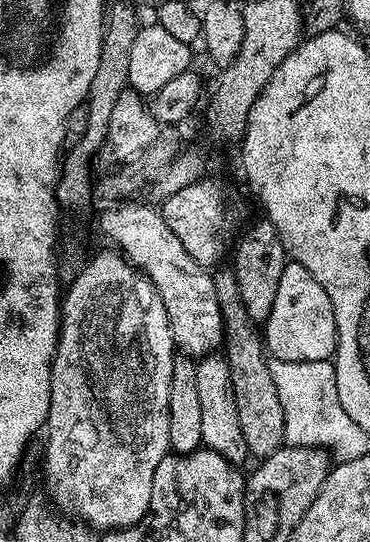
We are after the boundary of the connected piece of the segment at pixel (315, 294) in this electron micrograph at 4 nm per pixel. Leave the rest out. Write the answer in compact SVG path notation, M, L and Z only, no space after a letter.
M288 260L285 271L281 271L277 299L273 299L273 311L269 311L269 319L265 322L265 349L276 361L330 361L335 356L333 303L325 287L321 287L321 283L317 283L317 279L313 279L299 261Z

